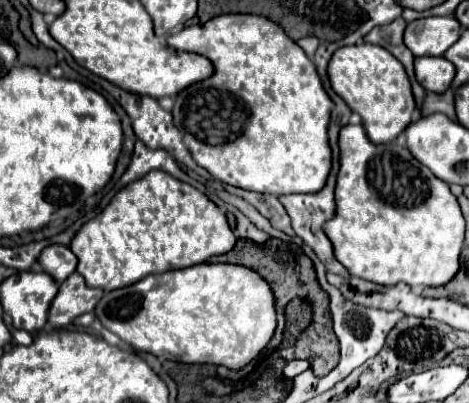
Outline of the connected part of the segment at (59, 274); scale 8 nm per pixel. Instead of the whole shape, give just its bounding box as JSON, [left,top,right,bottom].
[37,245,77,283]

